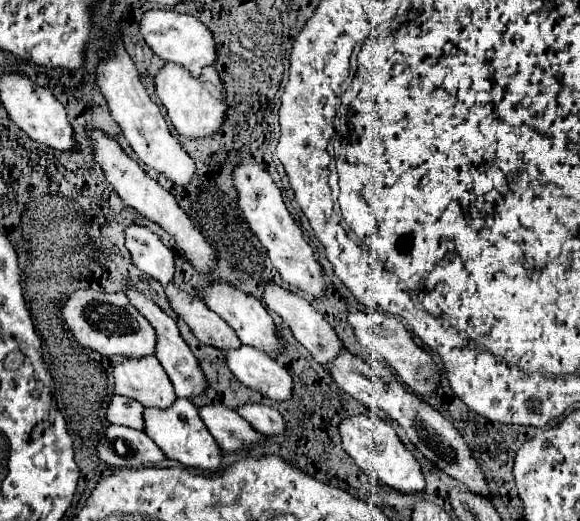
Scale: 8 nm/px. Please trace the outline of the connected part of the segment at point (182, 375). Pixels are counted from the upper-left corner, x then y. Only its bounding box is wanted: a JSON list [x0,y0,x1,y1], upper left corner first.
[126,288,208,400]

